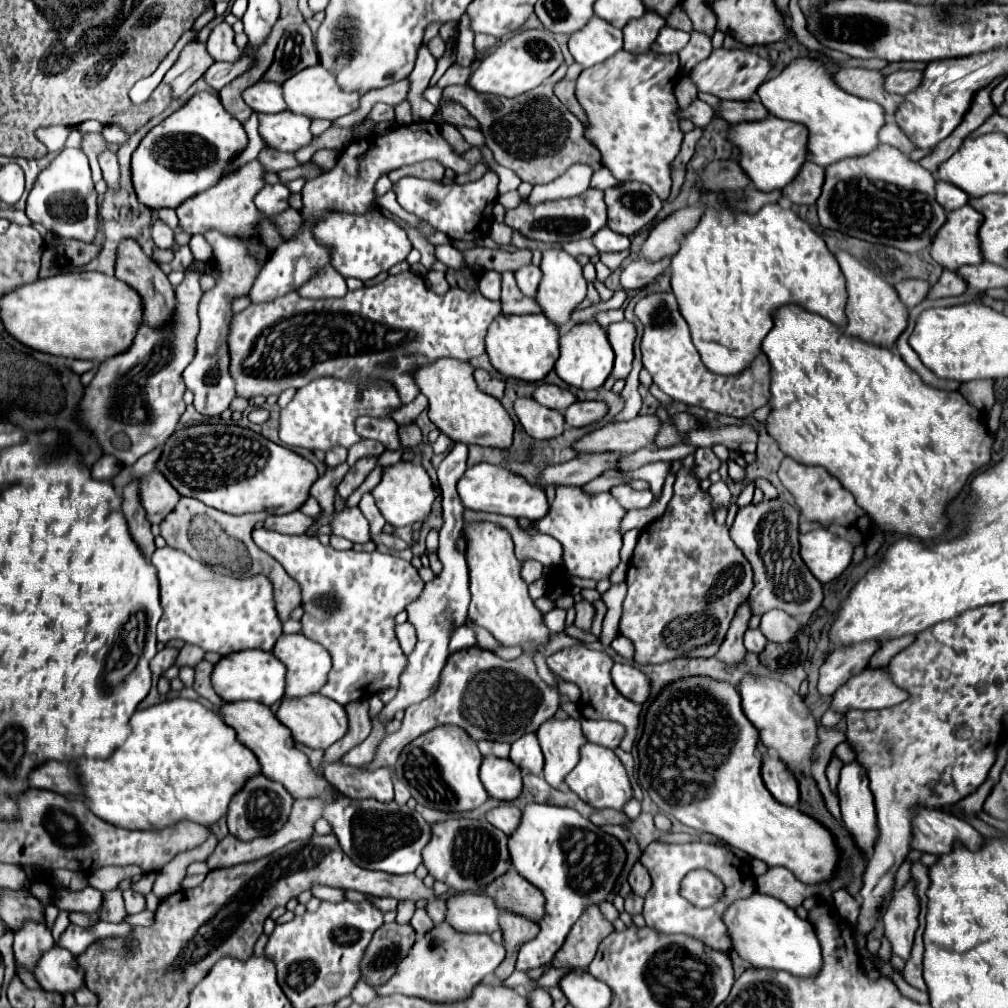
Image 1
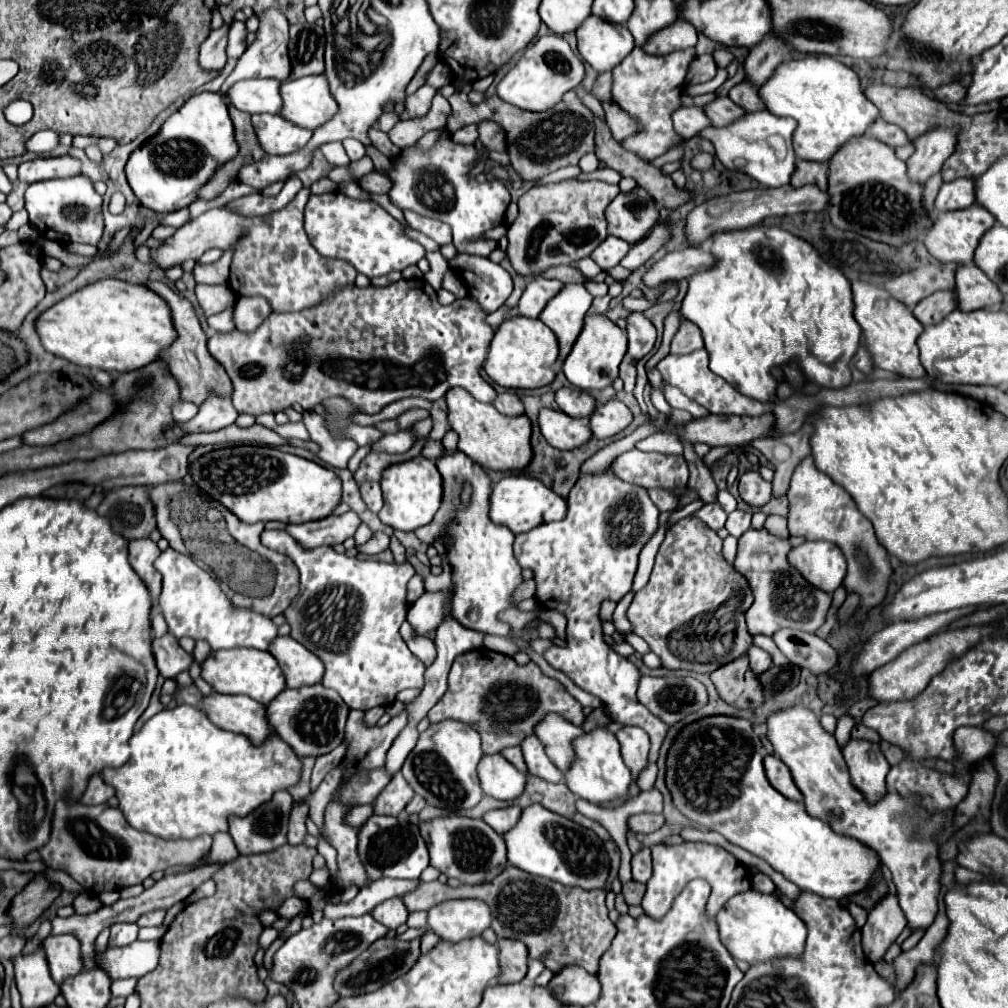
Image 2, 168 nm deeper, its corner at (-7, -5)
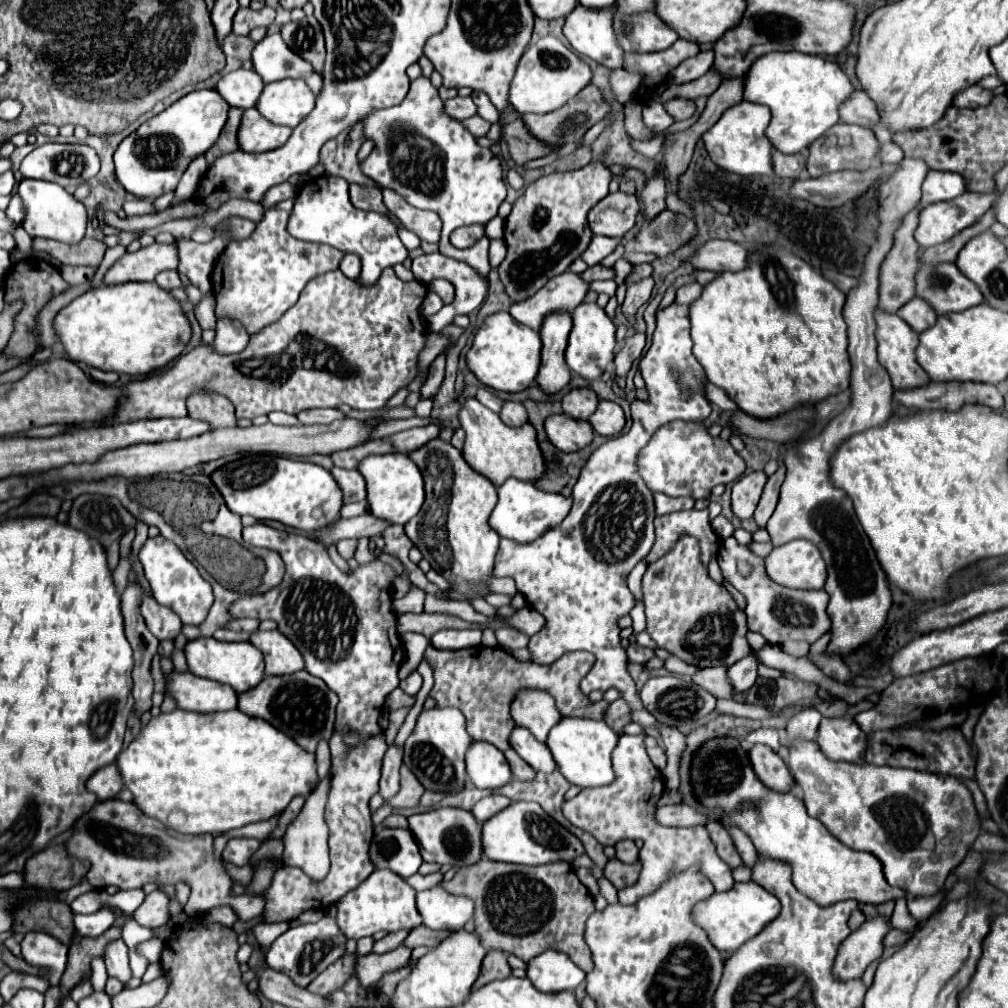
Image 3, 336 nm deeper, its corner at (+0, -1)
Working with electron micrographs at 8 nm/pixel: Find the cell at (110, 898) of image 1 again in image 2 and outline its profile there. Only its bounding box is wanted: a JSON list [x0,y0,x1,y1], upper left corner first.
[109,924,137,946]

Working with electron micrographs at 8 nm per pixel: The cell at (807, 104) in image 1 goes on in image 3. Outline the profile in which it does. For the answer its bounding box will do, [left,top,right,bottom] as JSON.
[744,52,852,154]

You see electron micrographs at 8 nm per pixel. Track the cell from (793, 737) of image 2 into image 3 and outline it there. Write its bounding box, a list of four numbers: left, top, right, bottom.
[786,740,982,894]

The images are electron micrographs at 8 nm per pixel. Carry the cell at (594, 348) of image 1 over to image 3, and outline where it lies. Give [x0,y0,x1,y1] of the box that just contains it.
[566,302,616,380]

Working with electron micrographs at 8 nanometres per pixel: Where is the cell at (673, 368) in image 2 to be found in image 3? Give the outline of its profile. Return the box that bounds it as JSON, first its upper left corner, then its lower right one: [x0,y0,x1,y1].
[706,384,736,410]

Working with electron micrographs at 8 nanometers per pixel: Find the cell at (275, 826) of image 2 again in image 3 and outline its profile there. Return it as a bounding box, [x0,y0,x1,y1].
[222,838,262,866]

